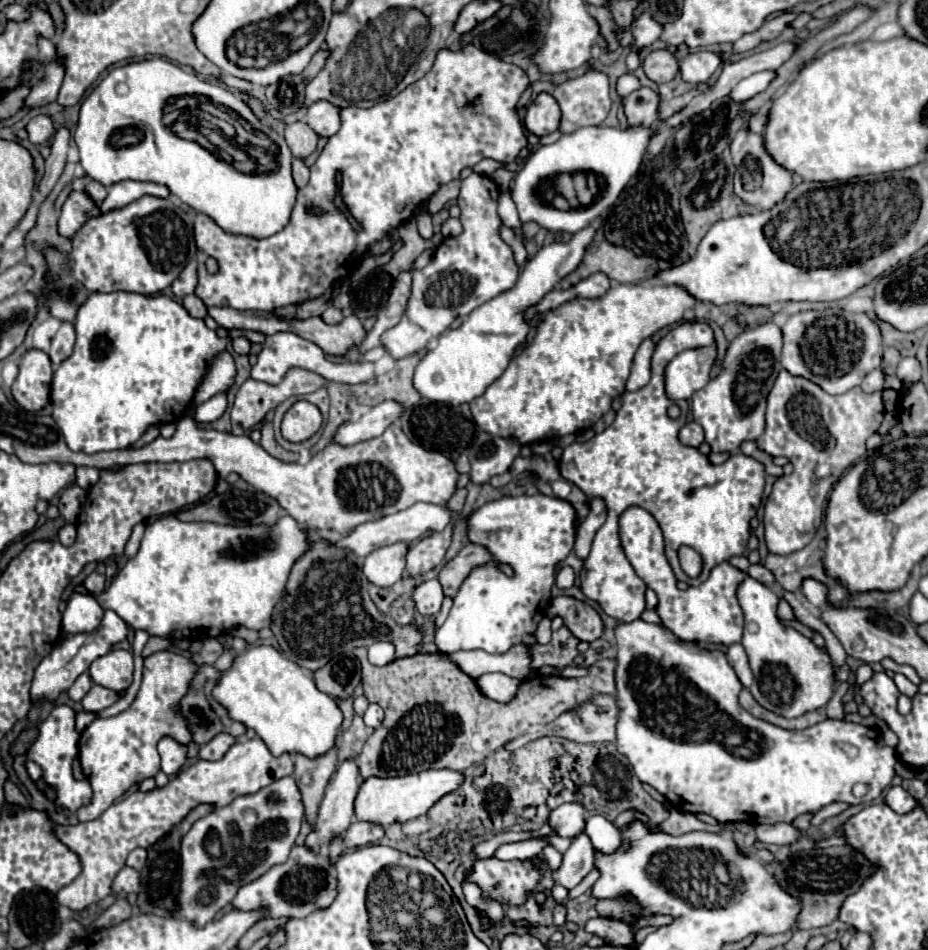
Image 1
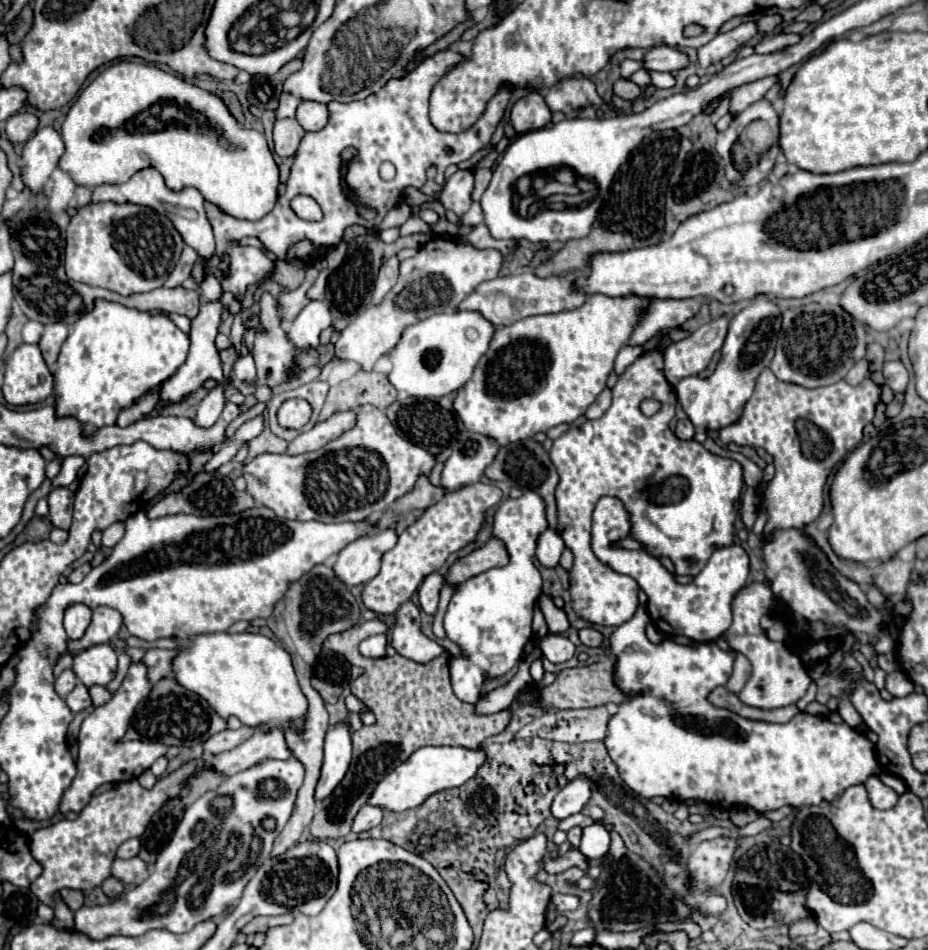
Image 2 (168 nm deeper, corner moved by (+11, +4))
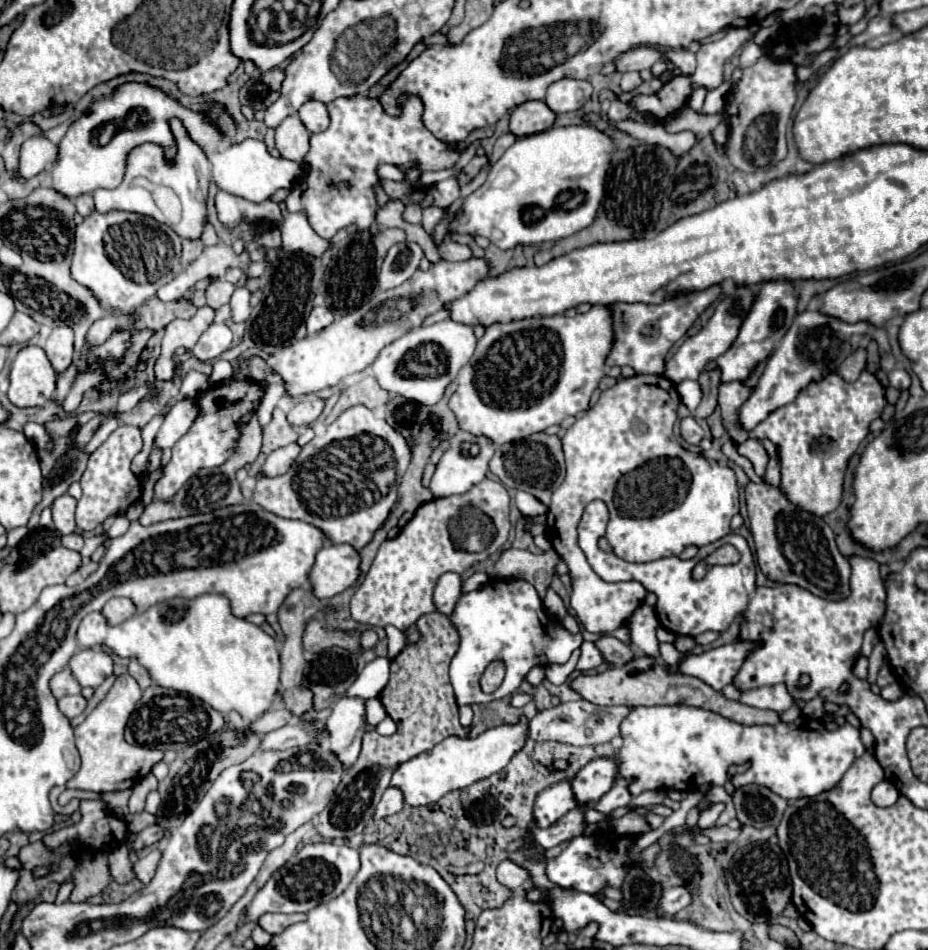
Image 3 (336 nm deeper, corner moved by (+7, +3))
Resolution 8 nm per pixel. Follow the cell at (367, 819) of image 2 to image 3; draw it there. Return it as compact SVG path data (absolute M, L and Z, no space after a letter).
M387 787L383 797L381 797L381 803L377 805L375 817L381 819L381 817L387 817L387 815L393 815L393 813L401 811L403 805L405 805L403 793L399 793L399 789L395 789L395 787Z

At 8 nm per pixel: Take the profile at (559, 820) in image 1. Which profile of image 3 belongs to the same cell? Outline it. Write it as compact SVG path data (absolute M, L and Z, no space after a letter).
M597 757L589 761L573 779L573 793L579 805L587 801L599 801L615 783L619 763L611 757Z

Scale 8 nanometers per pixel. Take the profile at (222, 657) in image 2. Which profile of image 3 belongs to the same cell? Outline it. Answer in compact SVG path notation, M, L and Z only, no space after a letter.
M205 593L195 599L171 599L159 605L153 605L145 613L137 613L119 625L109 625L101 613L89 613L83 617L77 639L81 647L105 645L113 649L113 655L123 659L137 659L147 671L149 677L163 687L175 689L179 693L189 693L211 705L219 713L239 711L245 721L255 721L261 717L275 701L279 689L279 651L273 637L269 637L261 627L235 617L227 597L219 593Z

